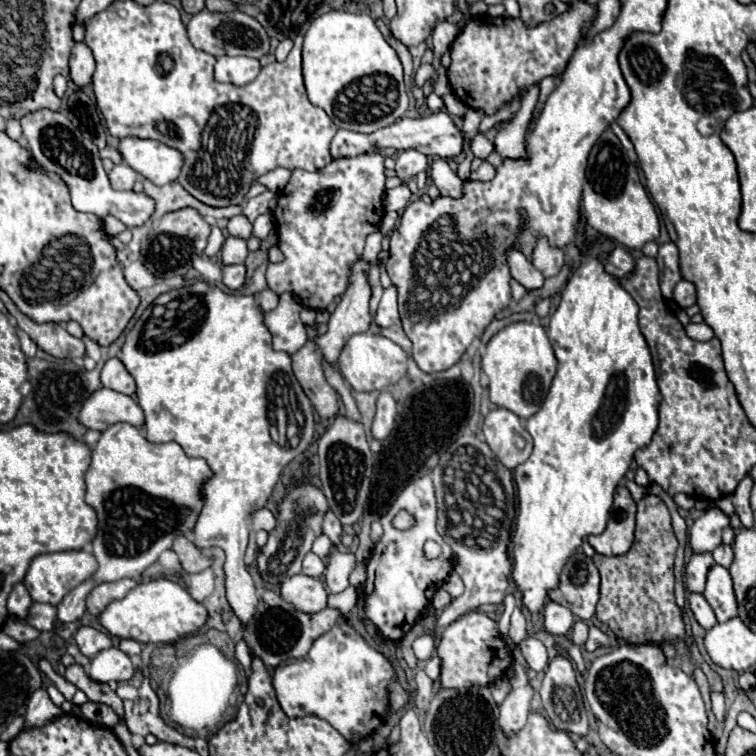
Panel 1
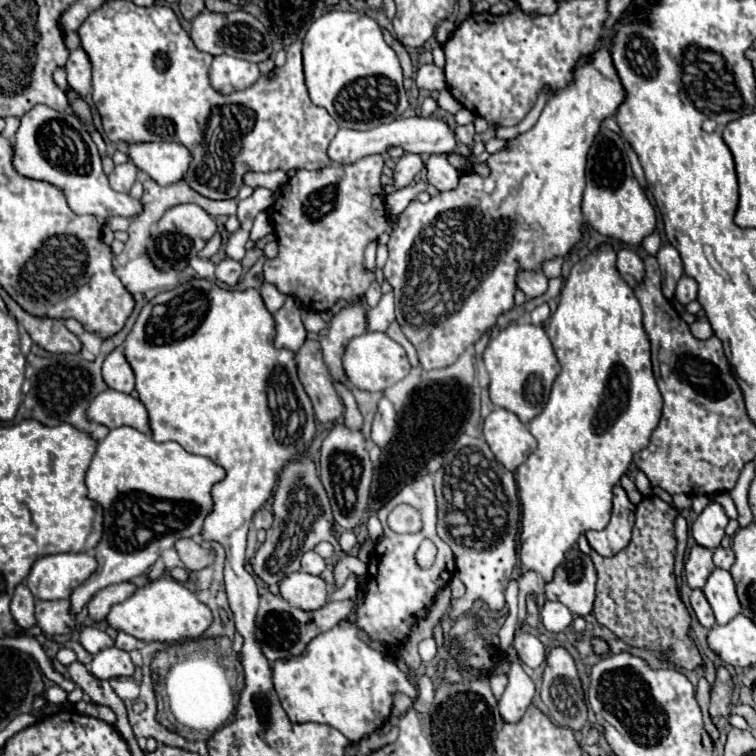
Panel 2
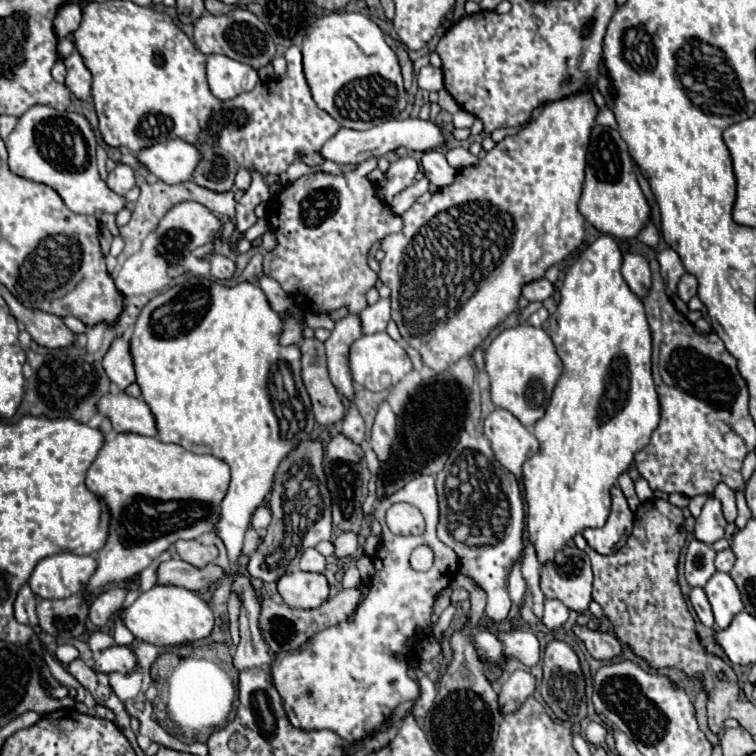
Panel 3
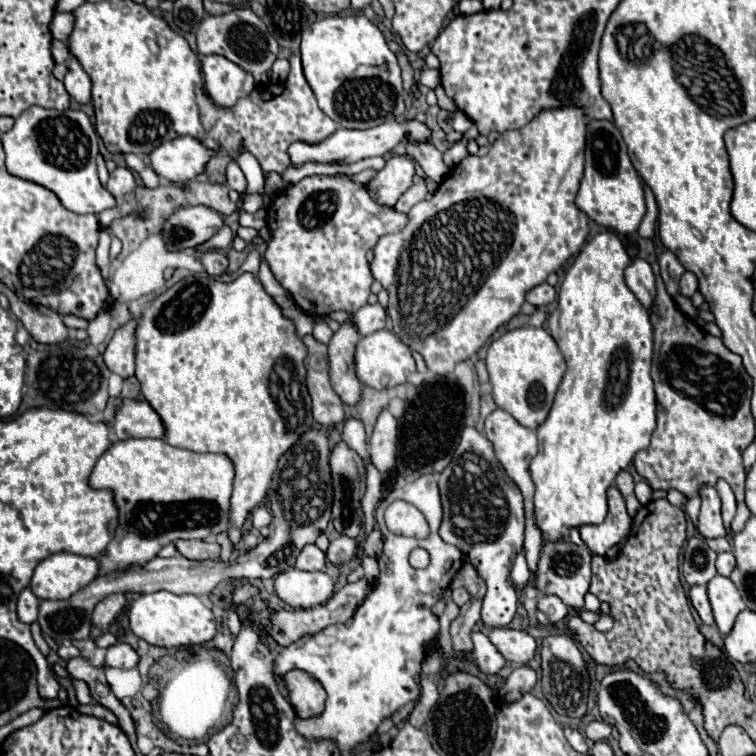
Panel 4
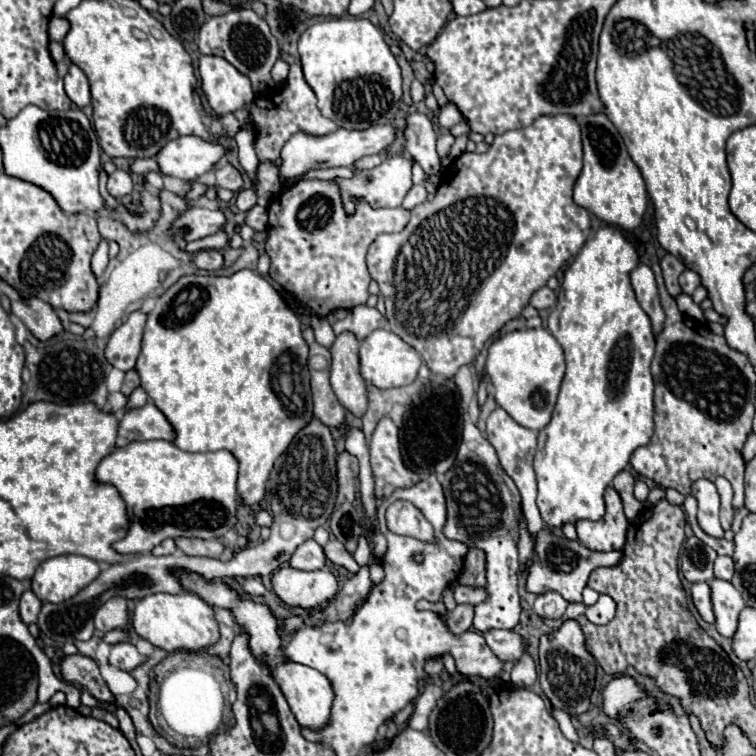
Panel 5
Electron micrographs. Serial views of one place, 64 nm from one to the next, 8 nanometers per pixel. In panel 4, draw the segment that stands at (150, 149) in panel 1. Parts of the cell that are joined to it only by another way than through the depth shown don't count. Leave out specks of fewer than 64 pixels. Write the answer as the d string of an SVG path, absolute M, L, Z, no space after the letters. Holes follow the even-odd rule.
M190 136L168 140L148 154L152 170L170 182L194 180L202 174L202 168L210 156L212 150L204 148L200 140Z

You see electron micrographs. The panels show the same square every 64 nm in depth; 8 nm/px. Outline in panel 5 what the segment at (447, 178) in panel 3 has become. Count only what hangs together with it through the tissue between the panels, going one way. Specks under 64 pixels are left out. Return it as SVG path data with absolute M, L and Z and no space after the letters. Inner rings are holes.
M412 112L408 116L404 136L406 136L406 150L422 166L422 170L432 176L442 176L442 164L436 150L436 134L428 116Z

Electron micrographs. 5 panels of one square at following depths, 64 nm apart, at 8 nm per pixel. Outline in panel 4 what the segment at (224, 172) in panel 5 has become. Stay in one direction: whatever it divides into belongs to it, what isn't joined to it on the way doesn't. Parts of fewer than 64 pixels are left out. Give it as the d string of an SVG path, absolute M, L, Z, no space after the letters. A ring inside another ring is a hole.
M236 162L228 164L228 188L236 190L236 192L244 192L246 190L246 176L240 170L240 166Z

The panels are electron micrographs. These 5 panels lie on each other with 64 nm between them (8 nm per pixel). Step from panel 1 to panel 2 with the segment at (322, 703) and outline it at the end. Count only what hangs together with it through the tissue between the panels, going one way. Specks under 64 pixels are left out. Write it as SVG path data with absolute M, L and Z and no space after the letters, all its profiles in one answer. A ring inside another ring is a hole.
M342 620L332 630L316 636L302 656L290 658L286 662L278 660L274 664L274 688L278 698L282 700L282 708L286 710L292 722L320 722L340 730L350 742L360 742L364 736L378 730L390 716L392 696L394 692L404 692L410 698L416 698L416 688L408 682L406 674L384 654L372 650L358 638L358 626Z

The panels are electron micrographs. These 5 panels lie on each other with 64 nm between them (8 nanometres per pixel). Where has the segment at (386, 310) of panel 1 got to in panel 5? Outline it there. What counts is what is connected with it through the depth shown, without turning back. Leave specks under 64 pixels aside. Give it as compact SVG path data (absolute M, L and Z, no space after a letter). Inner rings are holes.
M366 304L356 306L348 312L348 316L344 320L338 320L332 328L336 334L350 330L358 340L362 340L364 336L372 334L374 330L384 326L384 316L378 312L378 308L370 308Z

